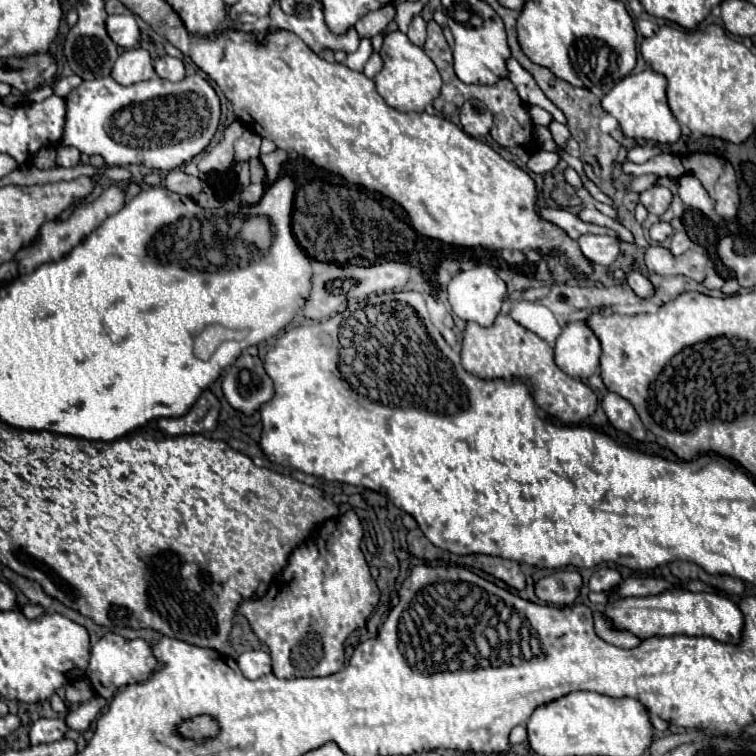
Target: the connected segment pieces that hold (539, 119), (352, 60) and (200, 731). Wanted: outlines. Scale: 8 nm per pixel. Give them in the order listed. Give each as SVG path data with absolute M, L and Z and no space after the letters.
M528 106L528 112L532 112L532 120L536 120L536 124L540 124L540 126L550 126L550 122L554 120L552 118L552 114L550 112L546 112L544 108L540 108L540 106Z
M362 40L362 42L360 42L360 46L358 46L358 50L356 50L356 52L352 52L352 54L348 54L348 58L344 60L344 64L346 64L348 68L356 70L356 72L362 72L362 68L364 68L366 60L370 58L370 54L372 54L370 40Z
M198 716L198 718L186 720L186 722L180 726L180 732L182 732L184 736L194 738L194 740L204 740L204 738L208 738L208 736L216 736L218 726L216 726L216 722L214 722L210 716Z

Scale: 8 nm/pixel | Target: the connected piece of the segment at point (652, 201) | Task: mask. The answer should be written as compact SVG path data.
M654 186L640 192L640 204L644 204L650 214L656 214L656 216L664 214L670 202L672 202L672 194L666 186Z

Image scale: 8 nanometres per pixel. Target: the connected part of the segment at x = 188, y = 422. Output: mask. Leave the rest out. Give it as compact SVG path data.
M204 390L204 394L198 398L198 402L180 418L160 418L158 426L170 436L178 434L202 434L206 430L214 430L220 414L220 402L210 392Z

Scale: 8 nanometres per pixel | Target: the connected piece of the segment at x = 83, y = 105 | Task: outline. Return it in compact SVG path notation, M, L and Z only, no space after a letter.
M198 74L186 76L180 82L152 78L132 86L116 84L110 76L104 76L96 80L84 80L66 96L66 126L58 146L74 146L88 156L100 154L108 166L144 164L154 170L170 172L198 156L210 144L218 128L218 120L220 100L214 88Z

